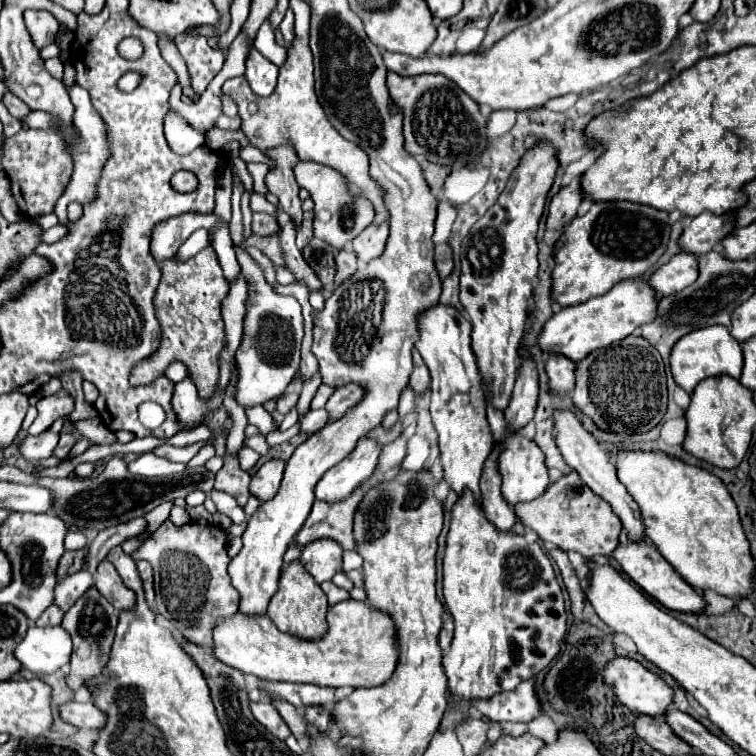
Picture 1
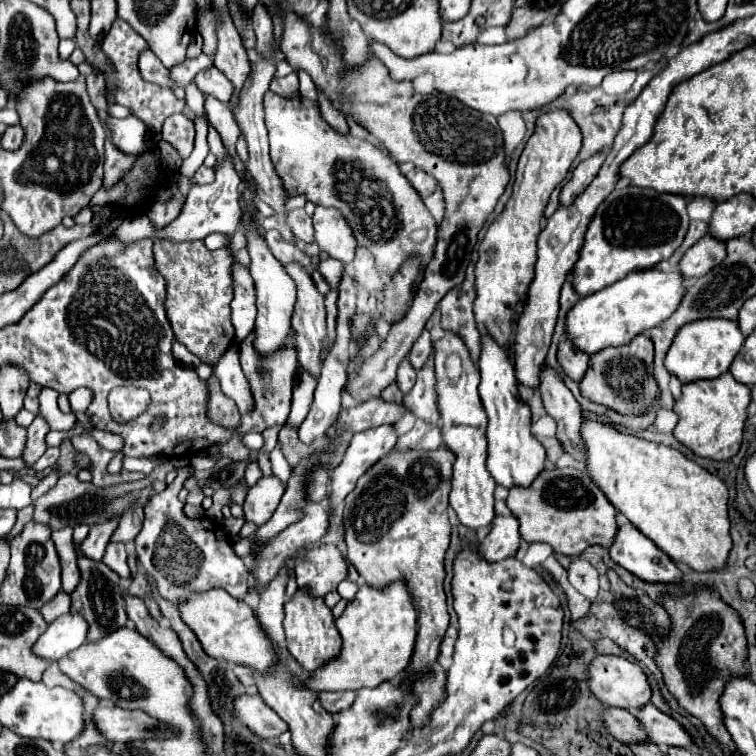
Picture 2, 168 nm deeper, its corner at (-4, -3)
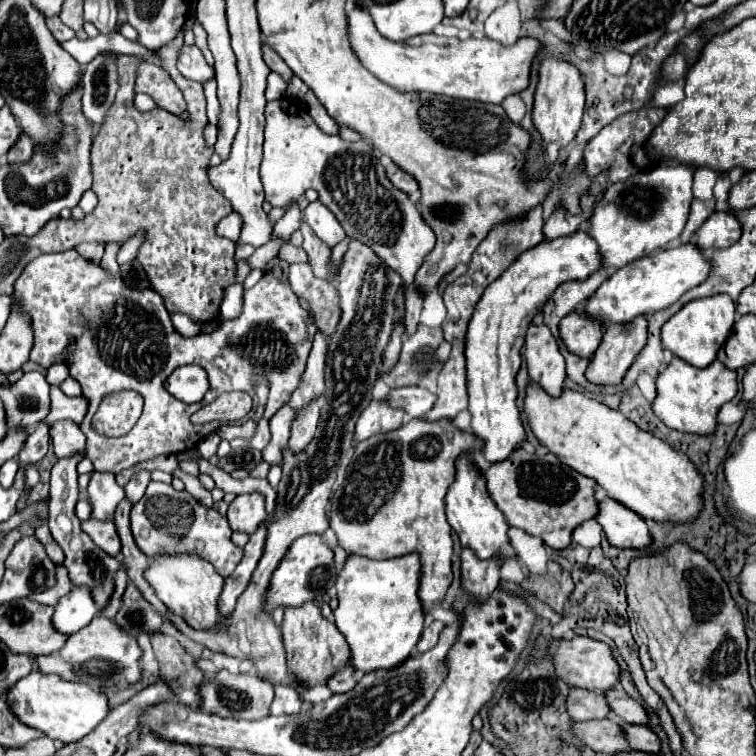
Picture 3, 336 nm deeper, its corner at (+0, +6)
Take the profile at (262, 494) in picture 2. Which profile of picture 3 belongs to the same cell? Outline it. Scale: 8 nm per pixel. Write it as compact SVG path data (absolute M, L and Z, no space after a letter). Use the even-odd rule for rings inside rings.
M260 492L236 496L236 500L228 508L228 522L232 530L252 534L262 520L266 520L266 510L264 496Z

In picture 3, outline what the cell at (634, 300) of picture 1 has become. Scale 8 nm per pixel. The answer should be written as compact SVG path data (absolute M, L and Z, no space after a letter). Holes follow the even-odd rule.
M682 244L672 250L642 256L640 260L632 260L632 264L626 264L624 268L610 274L600 284L600 288L586 300L584 312L588 318L598 320L602 324L628 324L640 314L650 314L668 308L684 292L704 282L708 272L710 262L694 244Z

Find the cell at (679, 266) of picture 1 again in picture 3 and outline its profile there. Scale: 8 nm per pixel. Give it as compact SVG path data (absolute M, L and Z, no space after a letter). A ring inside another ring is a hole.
M714 212L694 234L694 244L702 252L720 250L736 244L742 236L740 222L728 212Z

